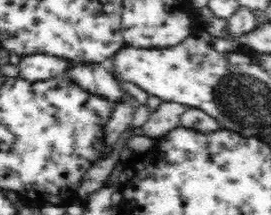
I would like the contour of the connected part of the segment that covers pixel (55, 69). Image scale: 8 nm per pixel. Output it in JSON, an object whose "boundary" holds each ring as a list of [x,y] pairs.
{"boundary":[[[49,54],[22,55],[17,64],[19,76],[27,82],[41,81],[55,76],[64,76],[70,61],[64,58],[50,56]]]}

